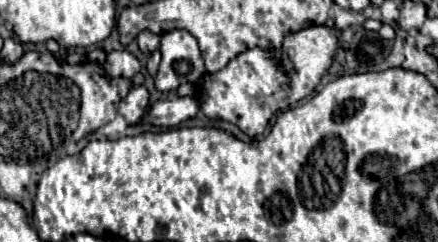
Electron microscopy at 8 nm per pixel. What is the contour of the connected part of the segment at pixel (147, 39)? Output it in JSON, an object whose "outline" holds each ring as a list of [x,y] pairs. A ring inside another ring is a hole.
{"outline":[[[141,31],[137,35],[137,43],[139,43],[139,49],[143,53],[153,53],[157,47],[159,47],[159,35],[157,33],[151,33],[151,31]]]}

